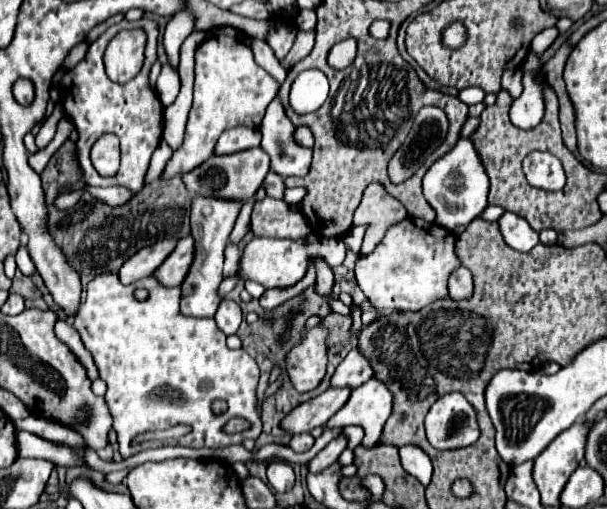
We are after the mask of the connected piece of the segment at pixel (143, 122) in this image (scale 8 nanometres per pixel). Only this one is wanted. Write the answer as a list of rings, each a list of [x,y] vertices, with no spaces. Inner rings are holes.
[[[141,18],[137,22],[119,22],[117,26],[111,26],[105,34],[101,34],[91,46],[89,52],[85,56],[83,62],[79,62],[75,68],[67,70],[59,82],[61,88],[61,102],[63,102],[63,110],[65,114],[73,120],[77,134],[79,134],[79,142],[77,142],[77,158],[79,164],[85,172],[85,180],[91,186],[125,186],[127,190],[131,190],[133,194],[141,192],[143,184],[145,184],[145,174],[149,168],[149,160],[151,154],[155,152],[155,148],[159,146],[161,140],[161,132],[163,132],[163,106],[157,98],[157,94],[149,88],[149,70],[153,66],[153,62],[157,60],[157,22],[149,20],[149,18]],[[123,28],[143,28],[147,32],[147,46],[145,46],[145,62],[141,72],[129,80],[127,84],[115,84],[107,78],[105,74],[105,67],[103,63],[103,55],[107,44],[111,42],[111,38],[123,30]],[[83,75],[85,78],[85,85],[83,85]],[[103,134],[117,134],[121,140],[121,168],[115,176],[107,178],[101,176],[95,166],[91,164],[89,152],[91,146],[95,144],[95,140]]]

